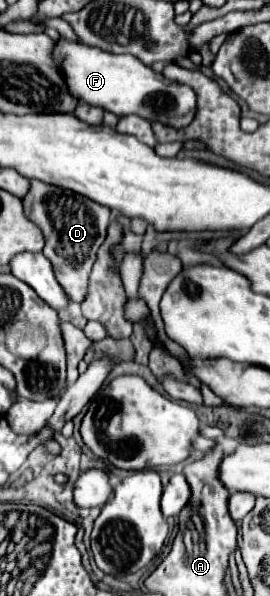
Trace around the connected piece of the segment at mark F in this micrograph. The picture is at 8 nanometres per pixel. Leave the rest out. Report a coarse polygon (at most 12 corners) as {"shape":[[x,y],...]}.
{"shape":[[57,42],[69,90],[175,130],[195,90],[131,54]]}

